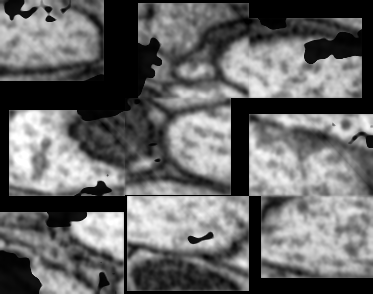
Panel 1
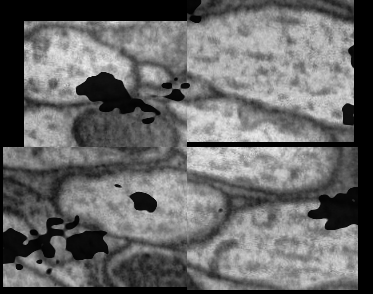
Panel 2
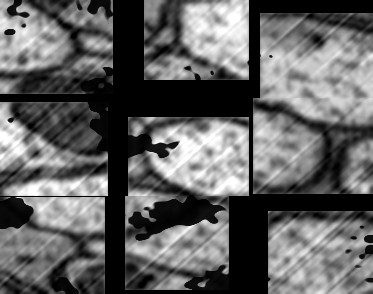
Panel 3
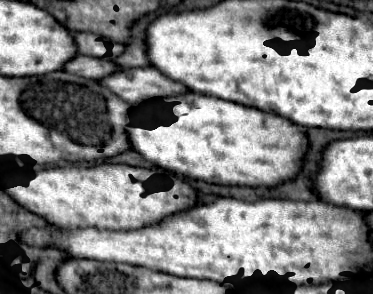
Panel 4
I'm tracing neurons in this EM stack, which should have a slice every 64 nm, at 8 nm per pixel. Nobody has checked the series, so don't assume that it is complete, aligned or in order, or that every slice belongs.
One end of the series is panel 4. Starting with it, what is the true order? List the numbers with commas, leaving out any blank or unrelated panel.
4, 3, 2, 1

